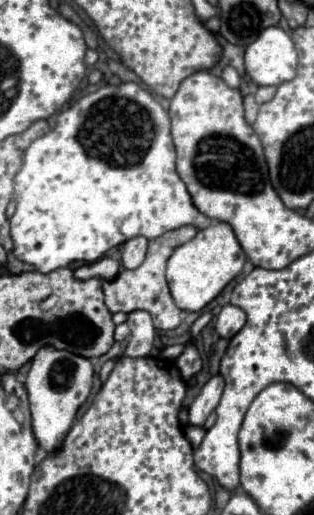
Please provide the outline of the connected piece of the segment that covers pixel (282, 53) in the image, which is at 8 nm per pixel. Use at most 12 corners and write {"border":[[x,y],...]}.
{"border":[[271,26],[247,46],[245,72],[279,86],[297,72],[291,36]]}

